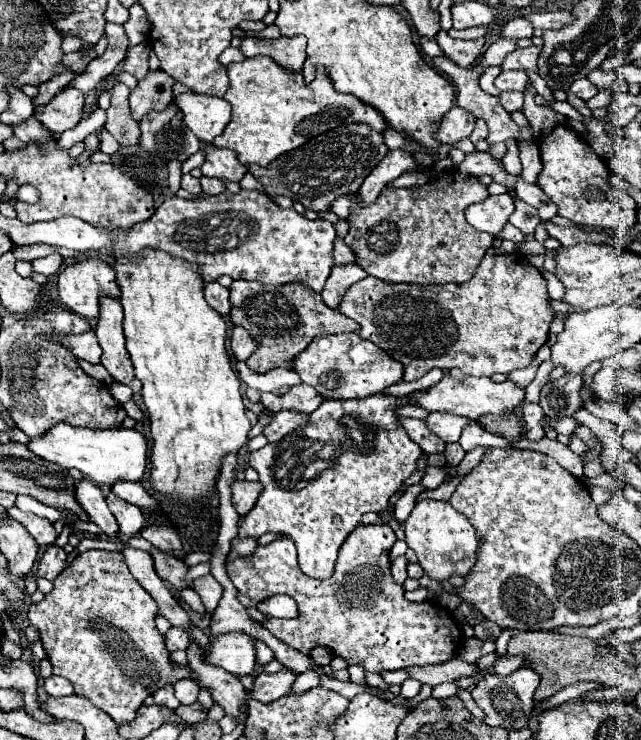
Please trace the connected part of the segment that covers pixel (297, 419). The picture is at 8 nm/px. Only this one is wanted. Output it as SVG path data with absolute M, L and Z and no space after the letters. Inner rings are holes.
M281 411L281 413L273 413L271 423L263 429L263 435L275 443L281 441L281 437L285 437L287 433L291 433L293 429L305 425L305 419L309 419L307 413L299 413L299 411Z

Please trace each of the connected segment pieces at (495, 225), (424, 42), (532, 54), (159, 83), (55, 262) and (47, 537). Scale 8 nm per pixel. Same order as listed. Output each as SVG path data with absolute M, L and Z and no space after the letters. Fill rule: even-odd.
M503 193L495 197L489 195L485 201L467 207L465 217L477 231L499 235L513 211L515 211L513 197L509 193Z
M424 36L419 37L419 45L423 52L425 52L430 57L437 57L439 55L445 55L443 50L437 45L435 39L430 39Z
M525 47L525 49L515 49L509 53L503 61L503 69L521 69L521 71L533 71L537 73L537 59L539 59L541 47Z
M149 71L145 79L137 83L137 87L129 95L129 107L131 117L135 121L141 121L151 111L163 111L173 101L173 87L175 79L171 79L167 73L161 71Z
M55 251L55 253L51 253L51 255L43 257L43 259L35 259L35 261L33 261L33 269L35 269L37 273L41 273L41 275L47 275L47 277L49 277L49 275L53 275L53 273L57 273L57 271L59 271L61 261L63 261L61 253L59 253L59 251Z
M11 507L7 513L11 513L19 523L25 525L25 529L33 535L33 539L45 547L45 545L51 545L55 539L57 539L57 533L51 525L51 521L43 519L43 517L37 517L33 513L25 513L25 511L19 511L19 507Z

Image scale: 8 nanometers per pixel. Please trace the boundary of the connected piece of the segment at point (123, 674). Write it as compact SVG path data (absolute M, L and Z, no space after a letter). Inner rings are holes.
M89 549L79 553L77 559L53 579L53 585L55 589L45 595L41 603L29 607L29 621L41 633L41 643L53 663L53 673L69 679L77 695L87 697L95 707L109 713L115 723L133 721L145 697L153 695L159 687L171 685L181 677L191 677L189 667L177 667L169 661L163 635L155 627L157 603L129 573L125 557L119 551Z

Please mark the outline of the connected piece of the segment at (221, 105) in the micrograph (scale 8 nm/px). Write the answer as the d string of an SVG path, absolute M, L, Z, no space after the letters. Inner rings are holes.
M181 93L175 97L175 105L183 111L183 123L201 141L211 143L231 119L231 105L215 95Z

